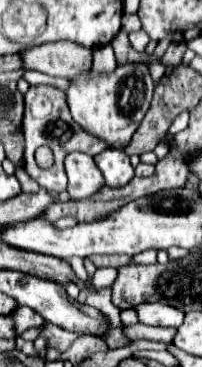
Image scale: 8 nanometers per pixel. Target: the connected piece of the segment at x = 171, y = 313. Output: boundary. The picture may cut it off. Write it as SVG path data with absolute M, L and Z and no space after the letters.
M142 303L142 307L136 307L138 317L144 325L156 325L156 327L180 327L184 313L176 307L168 307L164 303Z

